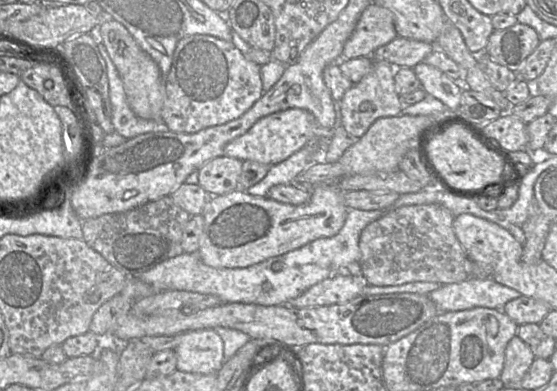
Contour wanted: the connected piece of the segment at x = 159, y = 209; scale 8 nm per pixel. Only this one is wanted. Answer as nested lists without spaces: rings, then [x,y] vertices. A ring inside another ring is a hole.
[[[164,196],[127,212],[105,214],[83,221],[83,239],[127,277],[137,278],[158,263],[184,253],[181,238],[190,217],[170,196]]]

